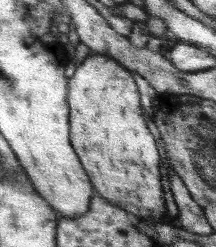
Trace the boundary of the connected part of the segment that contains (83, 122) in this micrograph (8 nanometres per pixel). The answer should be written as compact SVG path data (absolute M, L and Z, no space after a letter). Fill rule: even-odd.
M91 52L72 72L67 100L71 107L73 148L77 148L81 164L89 168L89 176L93 176L93 184L97 184L99 196L105 196L105 200L121 206L125 212L132 213L139 220L154 219L155 222L161 222L165 214L165 198L159 174L161 156L157 152L155 138L147 128L148 122L143 118L135 80L124 65L108 54Z

